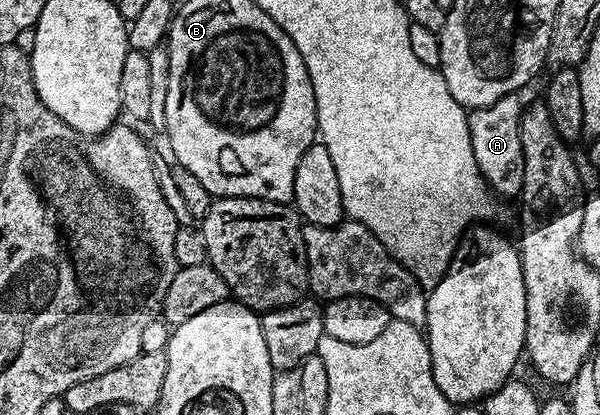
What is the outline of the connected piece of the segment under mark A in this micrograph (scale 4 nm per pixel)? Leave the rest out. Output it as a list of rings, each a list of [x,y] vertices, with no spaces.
[[[519,93],[507,94],[502,96],[502,100],[494,100],[494,104],[486,104],[468,110],[470,144],[474,148],[474,160],[478,160],[480,174],[488,181],[488,187],[501,199],[515,199],[524,183],[520,121],[525,107],[522,102],[520,106],[520,97]]]

